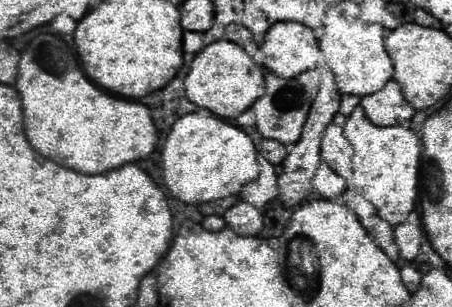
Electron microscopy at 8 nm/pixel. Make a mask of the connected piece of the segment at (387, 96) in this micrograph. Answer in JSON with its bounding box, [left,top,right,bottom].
[361,80,413,126]

